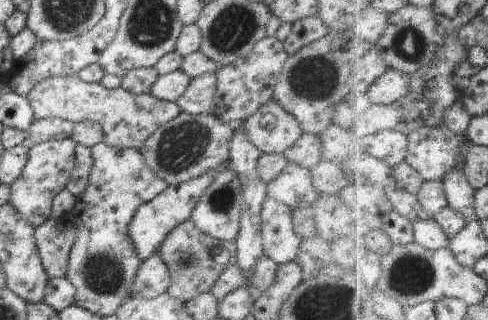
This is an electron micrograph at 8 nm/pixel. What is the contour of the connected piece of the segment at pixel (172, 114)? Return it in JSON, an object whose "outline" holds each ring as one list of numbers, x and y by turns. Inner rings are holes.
{"outline":[[78,74,53,77,40,82,27,96,35,119,60,118,74,125,89,121,103,129,104,141,110,147,140,151,146,140,164,124,175,120,180,114,177,104,156,99,151,94,134,95,121,87,105,88,99,83,86,83]]}

